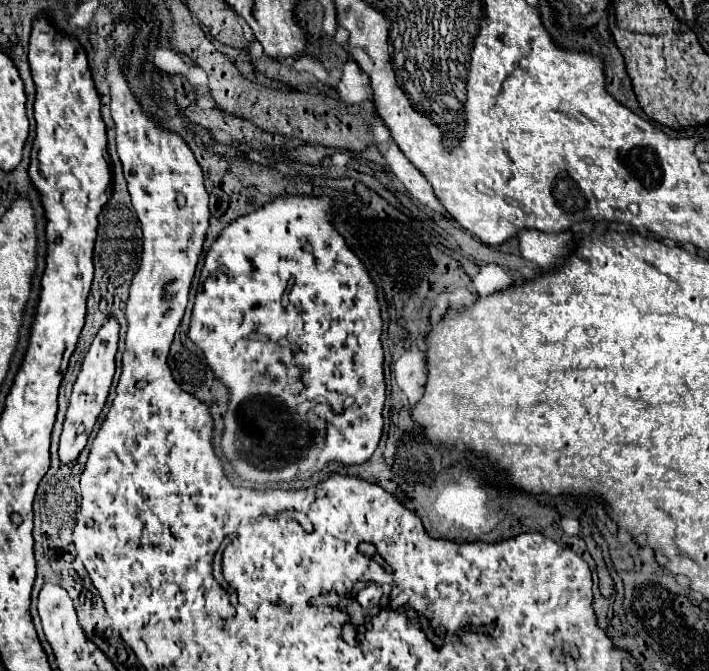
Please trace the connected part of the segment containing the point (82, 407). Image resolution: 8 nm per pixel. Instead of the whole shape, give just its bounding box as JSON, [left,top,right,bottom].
[60,317,120,463]

